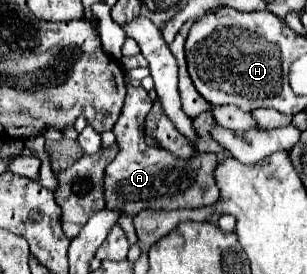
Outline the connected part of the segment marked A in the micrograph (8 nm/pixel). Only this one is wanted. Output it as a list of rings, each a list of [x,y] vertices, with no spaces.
[[[125,78],[127,98],[123,112],[113,132],[119,147],[119,154],[107,166],[105,174],[105,208],[121,210],[123,214],[137,214],[143,208],[203,208],[219,200],[219,188],[215,184],[213,170],[219,164],[211,152],[197,152],[191,158],[175,158],[163,148],[149,148],[144,140],[145,118],[153,106],[141,82]]]

